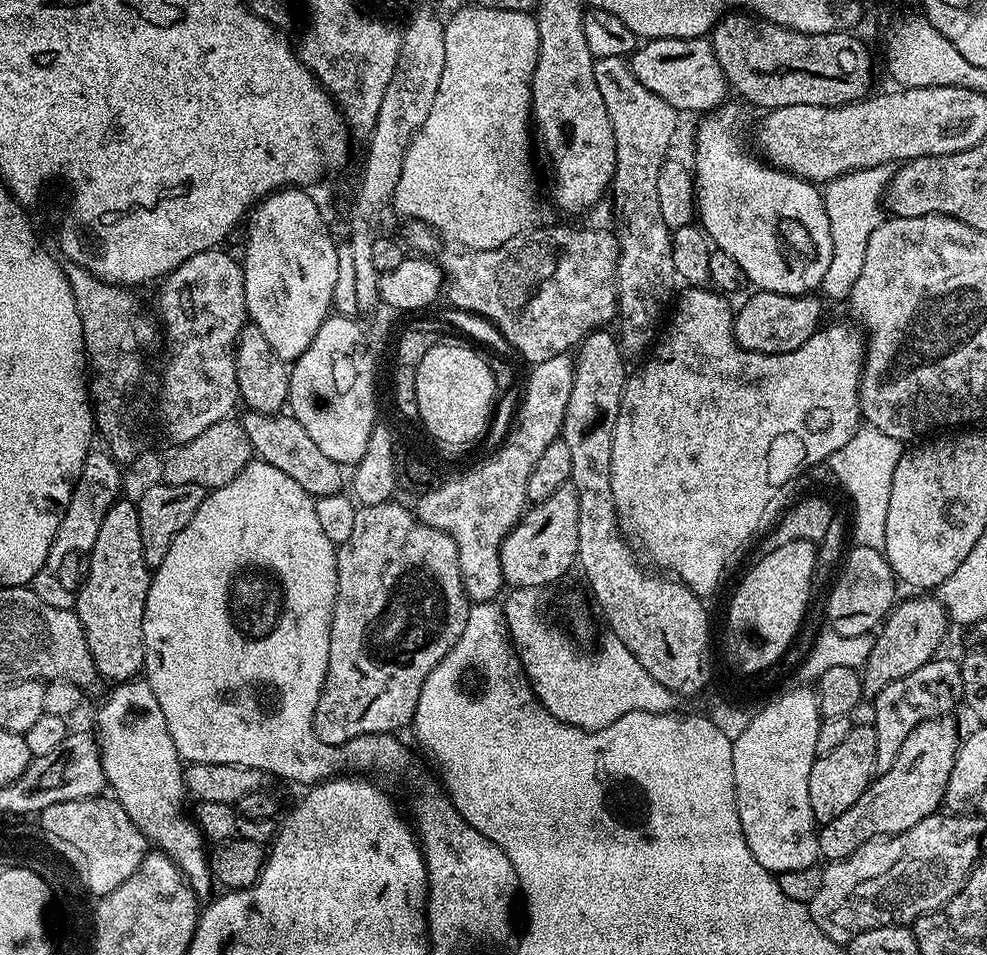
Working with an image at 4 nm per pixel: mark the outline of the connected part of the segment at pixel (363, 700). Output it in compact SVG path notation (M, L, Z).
M389 502L378 506L357 507L356 517L354 518L354 531L345 544L339 545L336 549L336 569L338 570L338 582L336 583L336 605L332 611L332 629L330 630L330 658L328 659L328 669L324 675L324 685L318 698L318 706L314 710L314 730L318 738L327 744L337 746L347 745L349 742L356 742L359 736L372 735L379 738L385 734L396 734L401 730L407 729L411 725L416 707L418 706L418 694L422 694L422 682L446 658L446 654L462 638L462 629L466 626L466 618L470 601L462 574L458 566L458 546L450 534L438 530L434 526L426 526L417 518L415 511L411 507L403 508L400 502Z

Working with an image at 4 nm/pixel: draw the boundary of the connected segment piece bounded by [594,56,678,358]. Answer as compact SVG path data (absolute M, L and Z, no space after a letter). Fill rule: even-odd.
M623 56L595 58L594 82L598 82L602 102L606 102L606 114L610 114L610 126L614 126L616 169L610 185L610 203L614 209L614 235L620 247L616 259L618 343L625 357L632 358L639 352L649 351L652 335L656 327L658 332L673 303L672 287L678 284L672 257L672 232L666 222L662 222L662 210L658 206L658 170L662 170L669 155L678 113L670 102L662 102L658 94L650 94L650 90L634 78L631 63Z

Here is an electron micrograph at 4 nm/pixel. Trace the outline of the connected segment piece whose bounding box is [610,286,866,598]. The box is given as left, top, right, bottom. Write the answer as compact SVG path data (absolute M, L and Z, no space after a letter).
M688 286L685 292L675 297L674 311L663 329L664 341L651 349L648 361L629 375L624 382L624 393L620 399L618 418L612 435L610 450L610 490L614 494L616 515L620 517L620 531L638 545L639 551L653 560L657 569L674 574L690 591L701 598L708 595L720 584L724 576L724 567L728 559L743 546L744 540L752 536L752 531L759 529L759 519L766 510L775 490L785 485L790 479L801 475L802 469L812 468L815 464L823 465L834 450L840 450L850 442L850 438L861 427L860 415L860 371L864 369L866 337L859 327L848 324L832 324L829 328L821 327L798 350L786 354L762 354L746 350L734 338L732 321L733 305L728 305L729 297L708 286Z

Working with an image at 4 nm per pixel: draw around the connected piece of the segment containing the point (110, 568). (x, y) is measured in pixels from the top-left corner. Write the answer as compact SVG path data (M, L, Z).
M127 498L116 501L110 510L106 510L106 518L102 518L102 527L98 530L98 538L94 538L94 546L87 553L88 573L84 576L84 585L76 592L75 614L82 622L82 630L90 646L90 654L94 658L97 677L104 676L111 682L123 682L137 679L144 671L144 615L146 614L146 594L150 590L152 572L146 558L142 554L142 534L138 526L138 507Z

